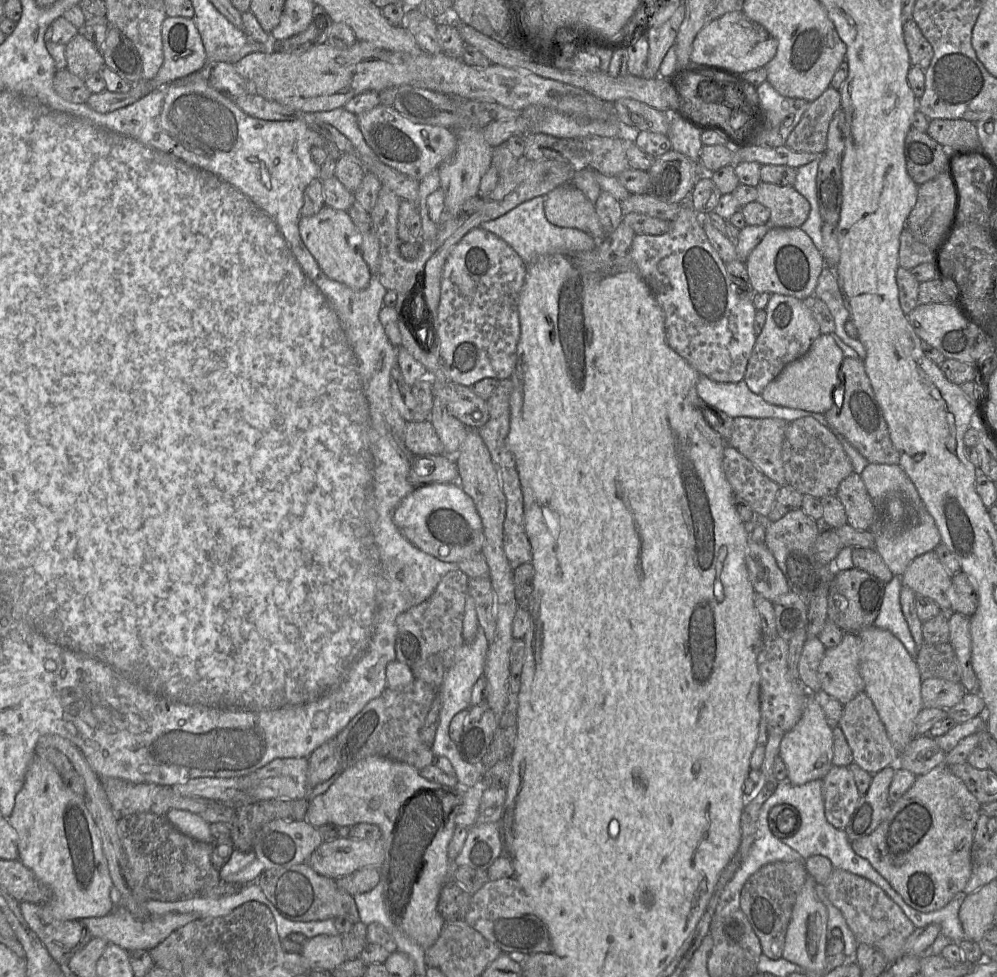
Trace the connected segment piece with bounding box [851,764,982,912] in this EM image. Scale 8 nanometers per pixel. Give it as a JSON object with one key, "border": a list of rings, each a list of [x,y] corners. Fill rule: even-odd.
{"border":[[[938,766],[926,774],[917,776],[914,784],[895,803],[891,804],[887,818],[869,835],[851,842],[854,852],[867,859],[873,868],[881,874],[891,887],[902,897],[910,907],[920,912],[933,912],[946,906],[957,893],[963,891],[973,870],[974,831],[981,814],[981,804],[970,793],[964,782],[955,776],[948,766]]]}

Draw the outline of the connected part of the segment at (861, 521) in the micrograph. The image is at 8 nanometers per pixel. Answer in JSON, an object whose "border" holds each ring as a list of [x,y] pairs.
{"border":[[[852,472],[848,477],[843,479],[835,495],[844,506],[847,524],[856,530],[869,530],[874,521],[874,503],[859,474]]]}

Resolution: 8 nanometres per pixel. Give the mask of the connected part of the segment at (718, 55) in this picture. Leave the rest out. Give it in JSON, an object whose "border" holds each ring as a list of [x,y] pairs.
{"border":[[[741,10],[728,12],[711,21],[696,35],[690,62],[707,63],[745,73],[764,67],[776,54],[777,41],[760,24],[749,19]]]}

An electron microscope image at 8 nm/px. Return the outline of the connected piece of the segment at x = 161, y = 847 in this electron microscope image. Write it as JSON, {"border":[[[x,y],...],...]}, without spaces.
{"border":[[[137,813],[122,817],[118,833],[134,880],[133,894],[140,902],[191,898],[221,882],[220,871],[211,863],[212,844],[183,834],[165,815]]]}

